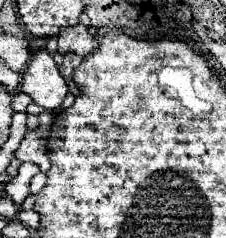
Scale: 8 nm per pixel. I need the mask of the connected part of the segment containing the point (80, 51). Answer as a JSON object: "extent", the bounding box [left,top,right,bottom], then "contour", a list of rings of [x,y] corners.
{"extent":[59,22,95,56],"contour":[[[81,22],[77,26],[63,28],[63,32],[59,32],[59,54],[73,52],[77,56],[87,56],[93,50],[95,50],[95,40]]]}

